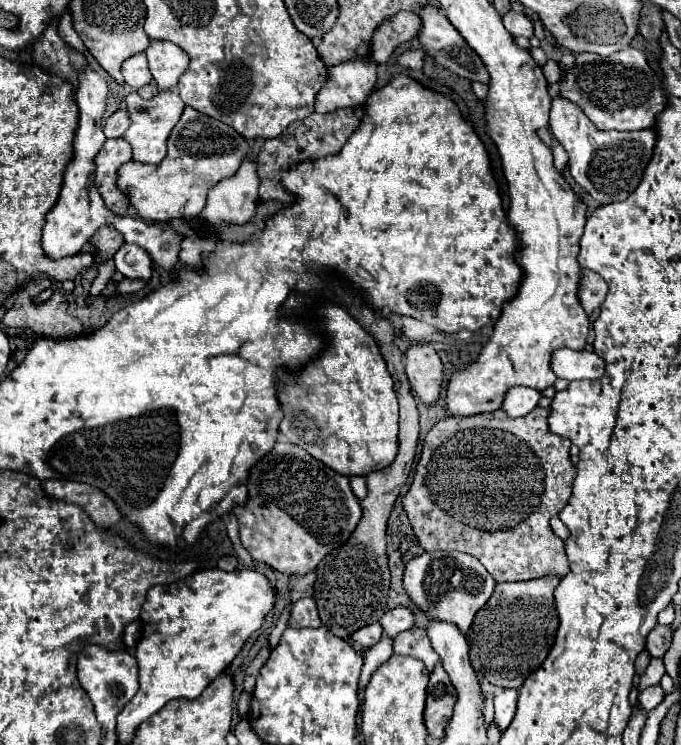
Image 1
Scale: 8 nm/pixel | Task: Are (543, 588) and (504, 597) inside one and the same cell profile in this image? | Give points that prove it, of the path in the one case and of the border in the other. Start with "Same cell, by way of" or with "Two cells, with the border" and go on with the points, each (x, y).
Same cell, by way of (523, 591)

